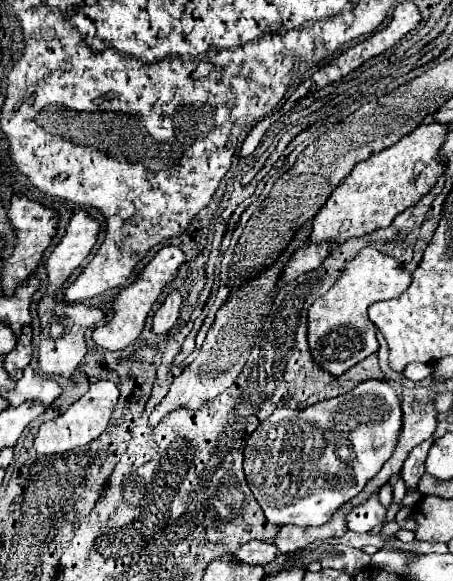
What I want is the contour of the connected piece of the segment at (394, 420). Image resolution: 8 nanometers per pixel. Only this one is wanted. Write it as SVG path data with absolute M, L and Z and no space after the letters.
M368 380L358 388L332 398L316 402L304 410L278 408L266 418L248 438L244 450L244 472L248 486L258 500L268 522L276 526L320 526L330 518L336 508L362 492L364 484L382 468L384 460L390 458L396 438L400 434L400 400L396 392L384 380Z

